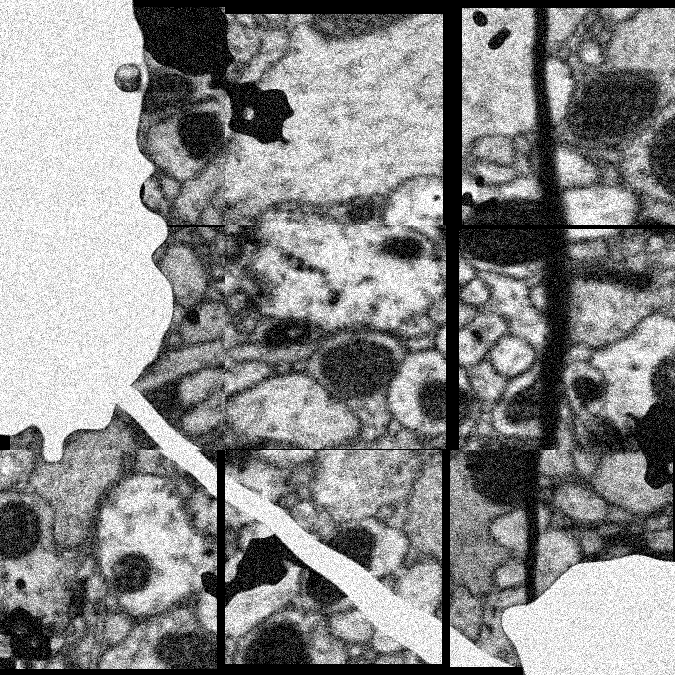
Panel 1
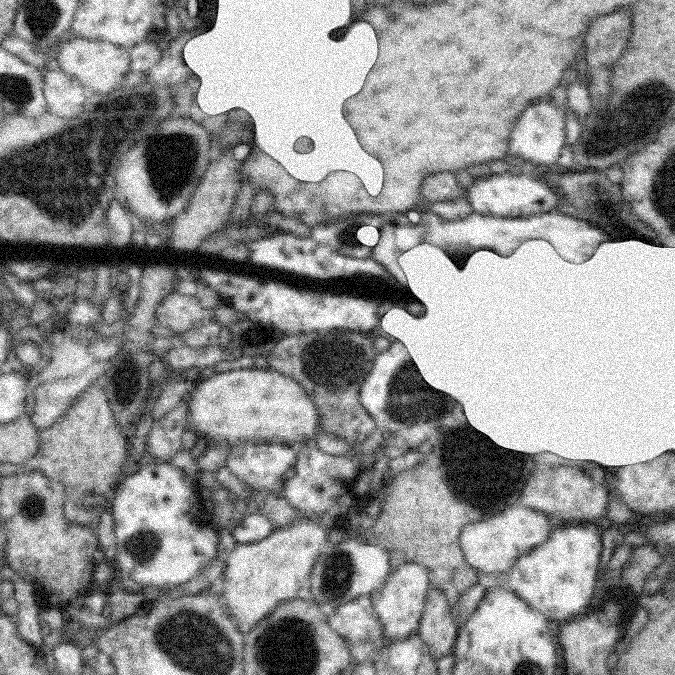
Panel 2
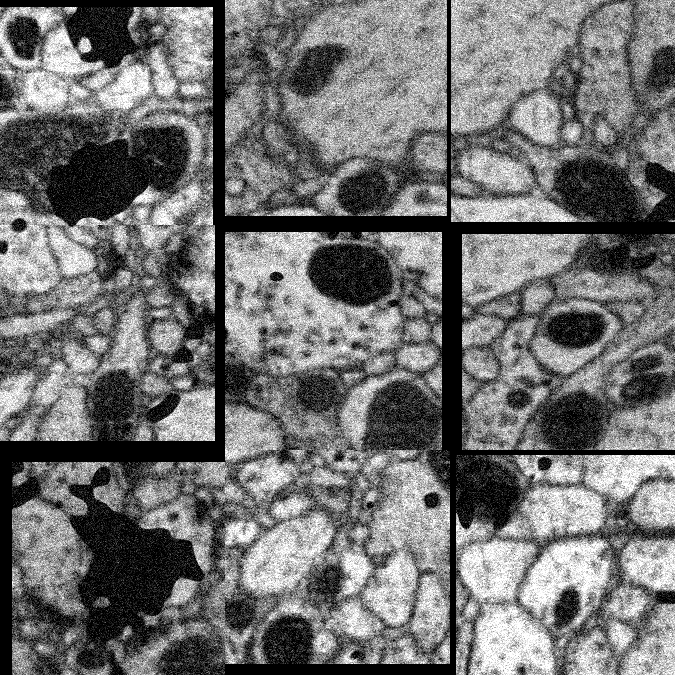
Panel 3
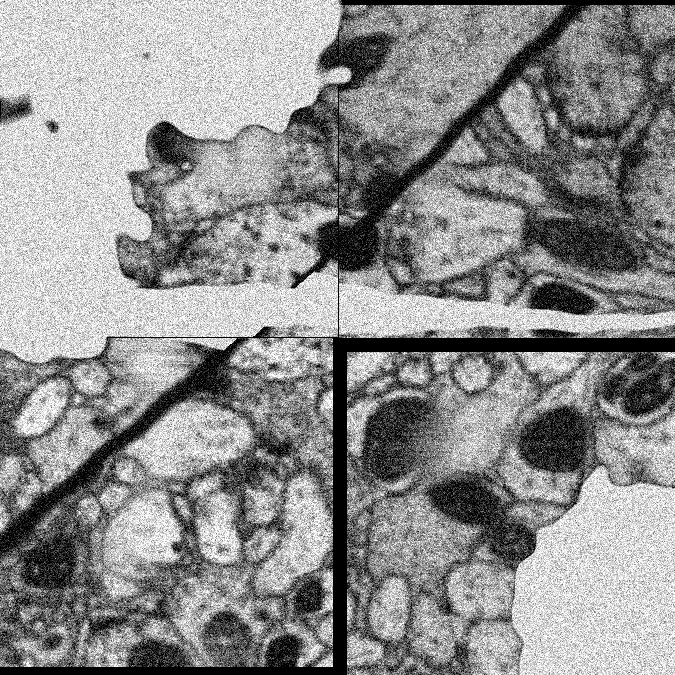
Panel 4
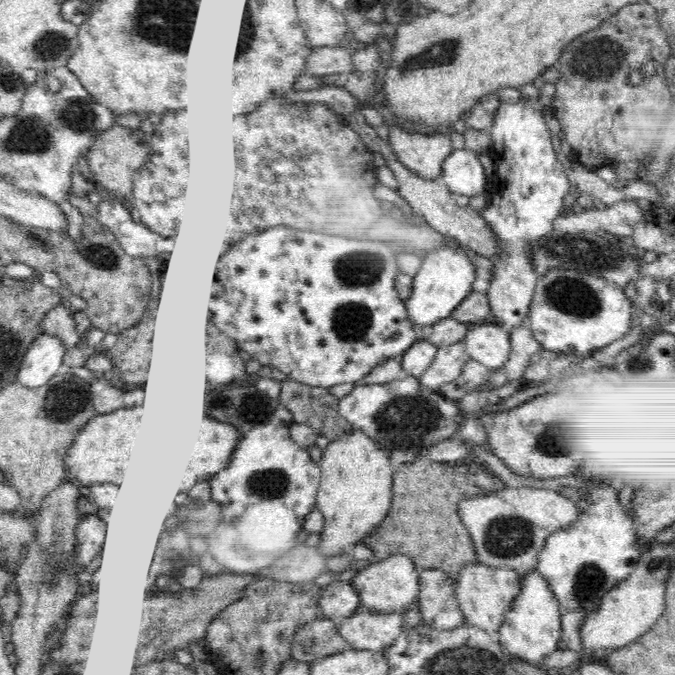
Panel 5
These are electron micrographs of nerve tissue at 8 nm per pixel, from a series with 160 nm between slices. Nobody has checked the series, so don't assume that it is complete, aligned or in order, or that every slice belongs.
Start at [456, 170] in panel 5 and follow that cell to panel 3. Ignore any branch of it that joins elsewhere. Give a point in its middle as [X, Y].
[500, 175]

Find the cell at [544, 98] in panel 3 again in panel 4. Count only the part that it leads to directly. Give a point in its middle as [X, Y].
[522, 114]

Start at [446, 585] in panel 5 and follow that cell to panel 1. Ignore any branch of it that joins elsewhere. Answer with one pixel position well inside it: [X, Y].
[464, 613]

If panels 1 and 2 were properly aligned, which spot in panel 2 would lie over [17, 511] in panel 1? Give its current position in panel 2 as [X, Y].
[30, 489]

